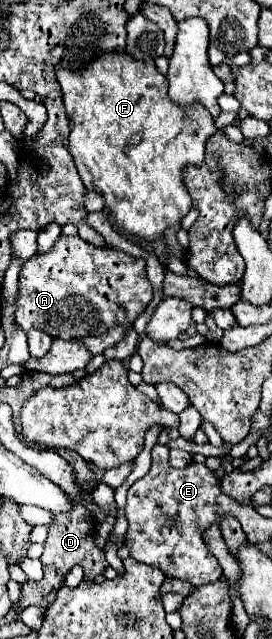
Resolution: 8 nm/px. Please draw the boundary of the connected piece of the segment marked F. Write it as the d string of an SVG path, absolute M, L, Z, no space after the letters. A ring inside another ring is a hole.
M115 51L109 55L101 55L89 63L85 63L85 67L81 67L81 71L69 71L65 67L57 67L57 81L63 89L63 101L65 101L65 109L67 109L67 117L69 117L69 151L75 159L75 165L79 169L79 175L83 179L83 185L89 191L97 191L103 195L105 199L105 207L111 211L111 215L117 219L117 225L133 235L139 235L147 241L153 241L157 237L163 235L163 231L169 225L179 223L187 211L191 209L191 197L183 185L183 167L187 165L195 165L195 163L203 163L203 153L205 153L205 141L207 137L213 135L213 131L217 131L217 127L213 125L213 117L209 115L209 111L205 111L205 107L177 107L173 105L173 101L167 95L167 79L165 75L161 75L155 67L155 61L137 61L131 55L127 55L125 51Z

